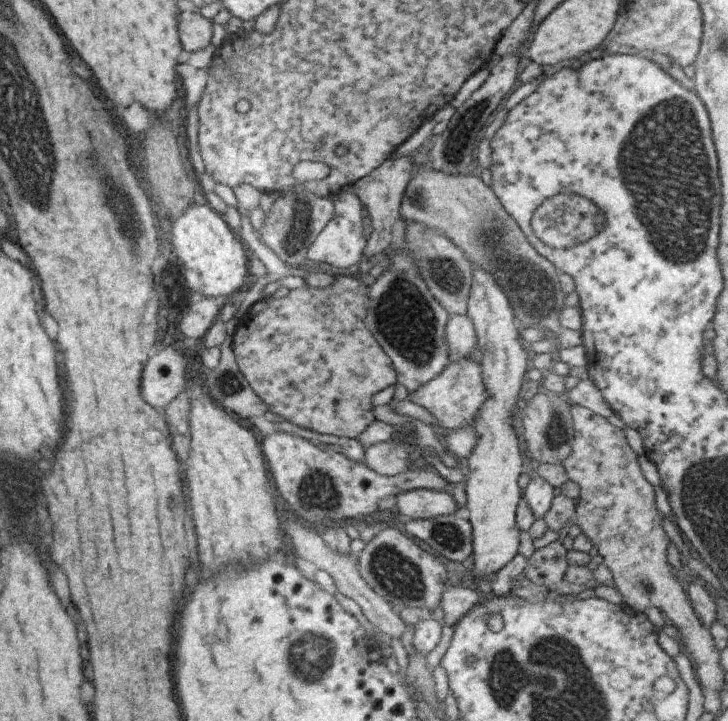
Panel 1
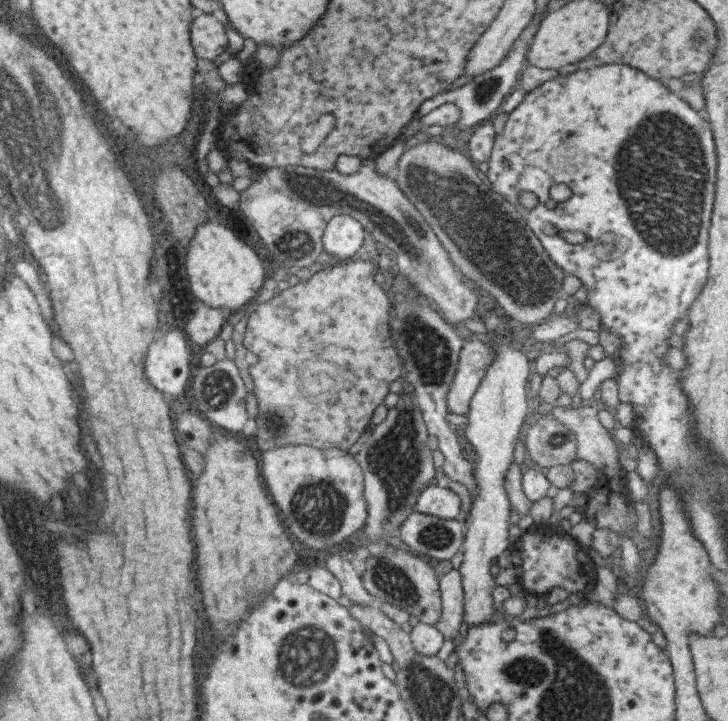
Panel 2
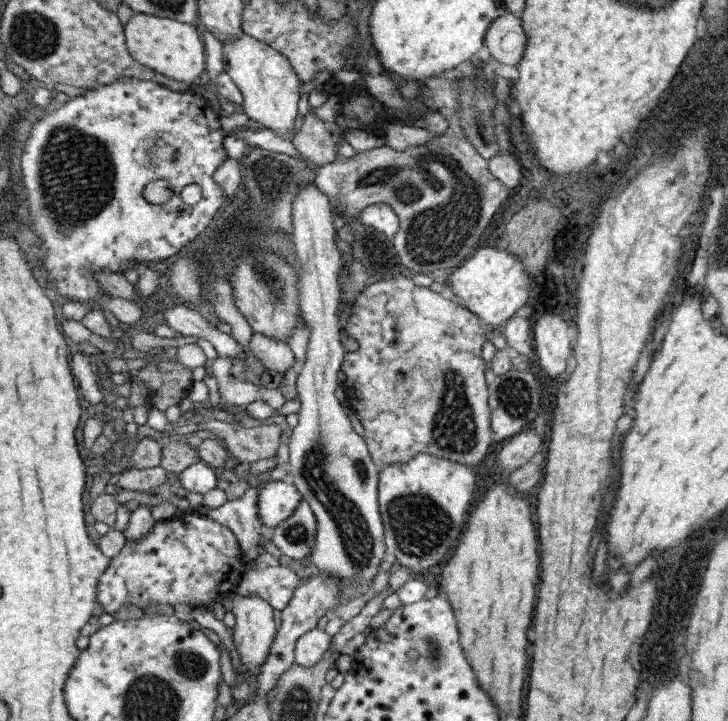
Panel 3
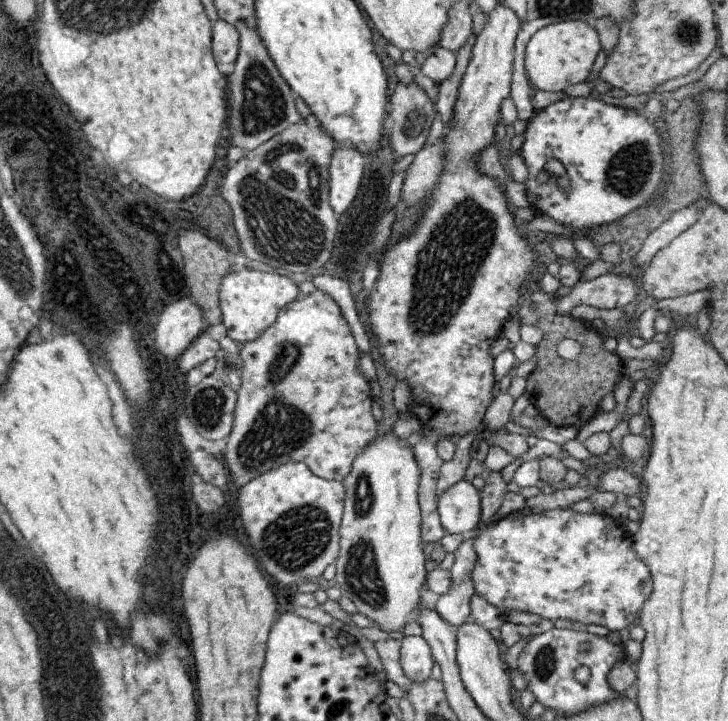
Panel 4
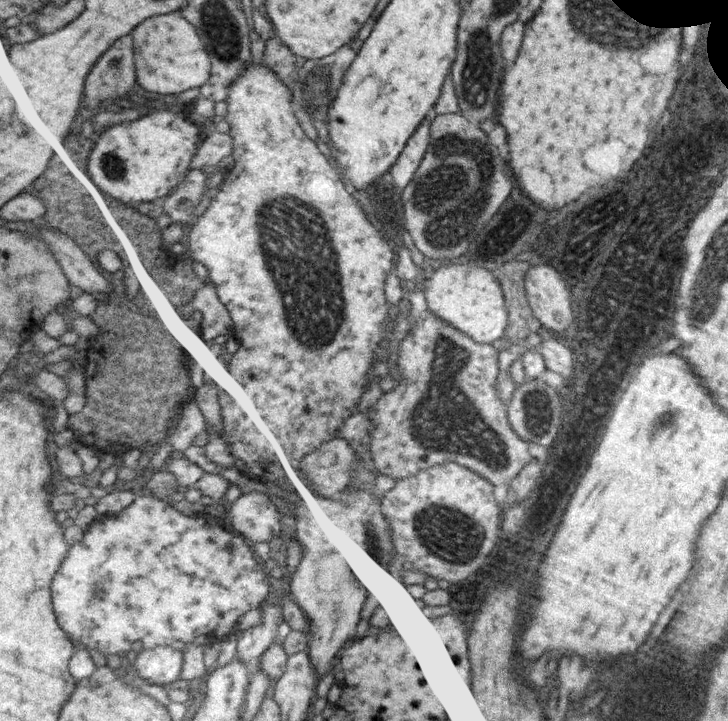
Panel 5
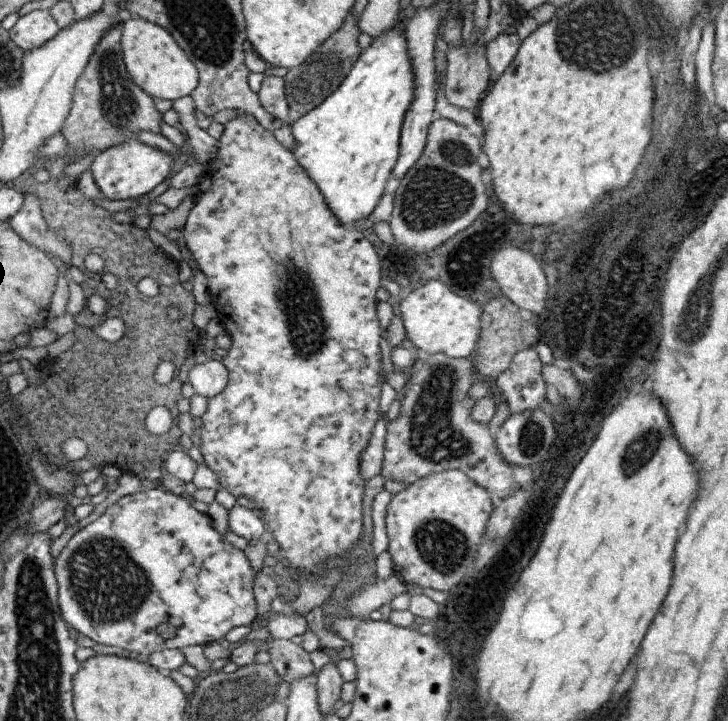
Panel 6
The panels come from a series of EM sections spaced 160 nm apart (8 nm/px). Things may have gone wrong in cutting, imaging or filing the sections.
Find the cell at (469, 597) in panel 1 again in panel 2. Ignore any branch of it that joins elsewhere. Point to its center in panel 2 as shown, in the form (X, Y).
(452, 612)

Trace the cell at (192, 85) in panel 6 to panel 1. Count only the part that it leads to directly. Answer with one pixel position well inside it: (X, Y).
(578, 25)

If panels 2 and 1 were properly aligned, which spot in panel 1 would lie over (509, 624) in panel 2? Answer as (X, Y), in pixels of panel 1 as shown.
(509, 624)

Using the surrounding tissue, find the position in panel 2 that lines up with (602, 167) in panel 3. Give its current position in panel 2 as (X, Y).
(125, 167)

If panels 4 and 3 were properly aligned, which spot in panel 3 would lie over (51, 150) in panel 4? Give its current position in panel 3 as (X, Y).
(676, 150)

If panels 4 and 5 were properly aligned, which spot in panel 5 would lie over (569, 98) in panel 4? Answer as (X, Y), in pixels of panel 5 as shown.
(166, 93)

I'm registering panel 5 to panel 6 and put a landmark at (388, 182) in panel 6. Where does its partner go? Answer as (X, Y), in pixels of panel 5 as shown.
(402, 173)

